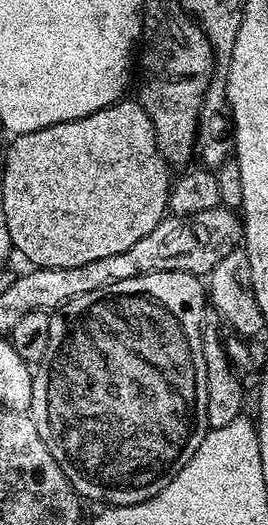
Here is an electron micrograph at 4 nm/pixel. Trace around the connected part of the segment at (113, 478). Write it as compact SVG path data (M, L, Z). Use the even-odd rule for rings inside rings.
M156 272L155 274L143 274L139 278L127 278L127 282L115 282L115 286L103 286L103 290L91 290L91 294L79 294L79 298L71 298L63 307L52 313L51 342L47 342L47 354L41 360L33 378L33 397L31 398L29 412L35 422L35 430L39 430L39 438L43 438L47 450L51 450L51 458L55 458L55 462L59 462L63 474L71 482L71 486L78 496L86 501L98 500L98 505L101 506L138 504L144 500L155 498L159 494L159 490L163 490L163 486L167 486L167 482L171 482L171 478L175 478L175 474L179 474L179 470L183 470L187 466L187 462L191 462L195 450L199 450L205 433L210 429L207 422L207 366L203 362L203 338L201 337L201 330L205 327L207 319L205 308L207 312L207 288L202 277L192 276L190 272Z

